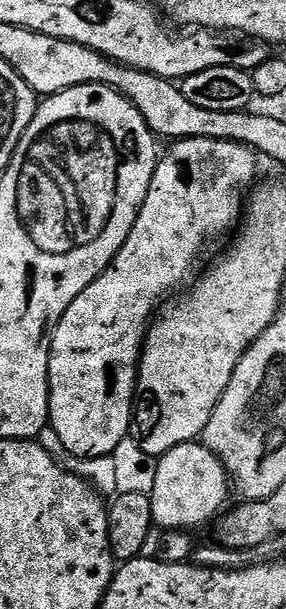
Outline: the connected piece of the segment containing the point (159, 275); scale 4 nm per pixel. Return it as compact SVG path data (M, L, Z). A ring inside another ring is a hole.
M189 138L188 140L174 141L170 147L171 149L164 156L162 153L161 159L156 163L153 182L149 182L149 194L145 194L145 202L139 208L137 218L133 222L133 230L129 230L129 238L125 238L125 246L121 246L119 253L111 260L111 265L85 291L77 294L77 298L73 298L69 310L65 310L65 314L59 319L57 326L50 333L49 414L51 418L49 425L61 438L65 449L71 451L73 455L82 457L110 456L113 450L117 450L117 446L122 440L128 439L133 428L133 409L139 383L139 357L143 355L143 341L147 338L147 329L160 305L172 294L178 293L196 275L195 267L199 264L199 256L213 251L218 240L225 239L227 235L228 239L236 231L237 225L240 223L239 215L242 212L244 215L245 212L243 192L248 191L247 193L250 193L256 183L256 181L254 182L255 171L258 170L258 162L260 163L260 161L257 159L255 149L247 147L246 144L238 144L232 140L218 140L217 138Z

